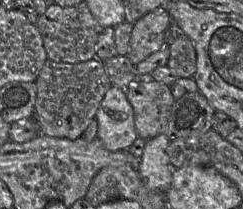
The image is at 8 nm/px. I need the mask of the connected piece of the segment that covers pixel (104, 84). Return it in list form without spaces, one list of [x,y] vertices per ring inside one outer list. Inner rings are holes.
[[[97,58],[70,64],[47,59],[35,80],[37,87],[34,116],[41,134],[74,140],[81,137],[112,84]]]

